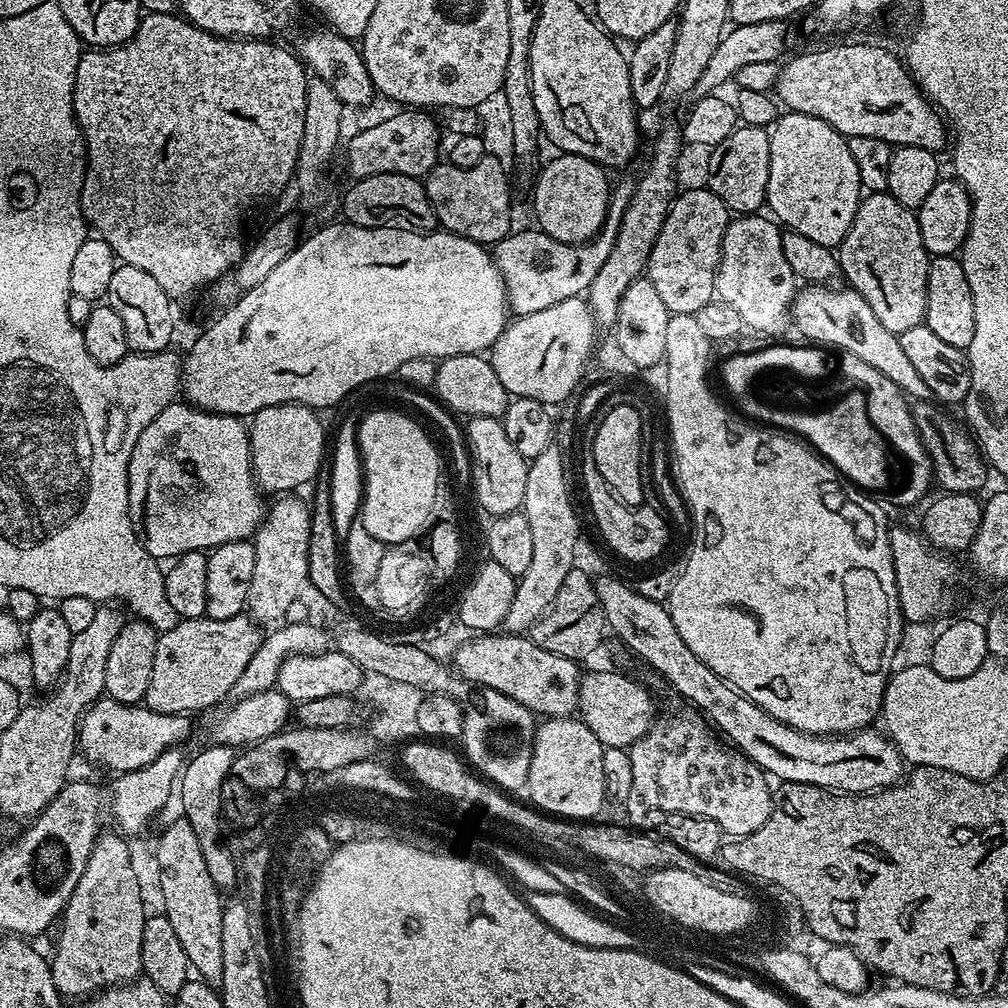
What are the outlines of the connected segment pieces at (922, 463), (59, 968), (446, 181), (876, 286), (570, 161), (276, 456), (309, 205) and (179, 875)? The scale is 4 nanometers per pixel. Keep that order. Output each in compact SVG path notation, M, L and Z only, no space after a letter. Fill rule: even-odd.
M843 353L838 360L838 368L844 371L844 376L848 380L853 380L855 387L864 393L866 406L868 407L868 417L870 422L878 430L878 434L883 438L893 453L900 455L902 463L908 467L908 481L904 484L904 489L897 494L896 500L900 504L916 504L928 492L928 487L933 487L934 473L932 471L932 459L928 457L928 451L924 448L923 442L916 429L916 423L912 417L912 404L909 397L886 374L881 374L879 370L874 370L874 366L866 366L858 354Z
M101 831L97 836L94 850L90 850L90 858L86 862L86 870L82 870L82 878L78 878L78 886L74 886L74 894L70 894L70 902L62 913L60 937L56 940L56 953L51 953L50 963L54 986L64 998L87 998L103 992L105 988L127 984L142 972L142 930L146 911L144 896L140 893L140 876L136 873L136 864L128 849L129 841L119 831L111 831Z
M487 154L482 162L469 168L459 168L447 162L437 163L422 180L426 198L430 198L430 206L434 206L437 225L445 232L453 232L485 246L494 246L506 238L514 228L508 173L509 169L498 158Z
M887 192L865 195L854 222L838 246L843 279L874 310L878 322L897 334L924 323L930 254L924 249L920 222L913 209L902 206Z
M556 154L536 180L532 208L536 211L539 231L567 244L585 244L594 239L608 217L609 173L593 160L581 156Z
M279 404L266 406L266 410L258 410L251 417L248 428L248 441L252 455L252 475L256 477L256 486L261 493L292 494L305 484L311 485L318 474L318 466L322 462L322 454L326 451L324 444L324 424L319 420L317 409L307 408L305 404Z
M319 78L309 79L306 86L306 118L304 119L304 133L302 146L296 163L295 183L300 183L300 200L308 212L313 212L320 222L332 222L337 219L342 208L341 193L328 182L324 174L328 170L328 163L340 144L340 123L344 120L346 106L334 94L334 90L326 81Z
M177 818L161 834L156 844L156 868L160 871L160 896L164 899L162 915L170 918L182 941L182 950L186 950L189 965L204 983L220 986L223 982L222 918L225 905L220 902L221 889L217 888L214 878L210 878L210 870L206 870L198 834L194 834L188 820Z

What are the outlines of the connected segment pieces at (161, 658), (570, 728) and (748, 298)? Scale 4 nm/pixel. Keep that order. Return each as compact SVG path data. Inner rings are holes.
M248 614L225 620L181 619L170 630L159 633L156 637L154 674L150 674L150 690L146 690L143 703L150 710L175 716L193 714L192 712L200 712L203 708L214 707L224 695L227 697L231 693L234 682L242 678L242 672L246 670L254 654L258 654L261 639L261 625Z
M550 716L541 719L536 725L536 734L532 738L532 757L530 758L530 774L528 775L528 782L526 785L526 793L528 792L527 799L531 801L533 805L539 811L545 814L551 814L556 818L567 818L573 822L588 822L600 812L600 807L606 804L606 797L604 794L604 779L602 778L602 754L604 753L604 745L598 742L598 738L594 738L594 734L590 734L590 730L582 721L578 718L573 718L572 716Z
M740 214L729 219L716 271L716 296L738 310L745 329L753 328L768 336L778 335L784 327L787 329L797 291L794 270L790 270L790 262L782 254L781 225L764 214Z

